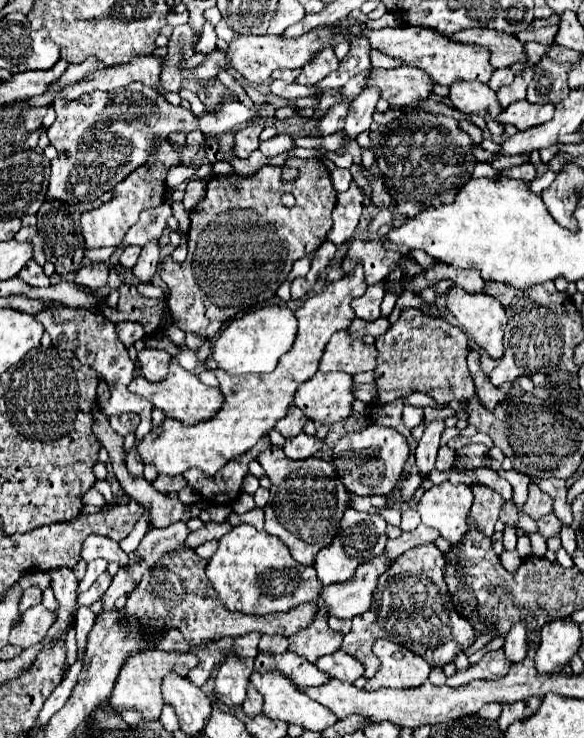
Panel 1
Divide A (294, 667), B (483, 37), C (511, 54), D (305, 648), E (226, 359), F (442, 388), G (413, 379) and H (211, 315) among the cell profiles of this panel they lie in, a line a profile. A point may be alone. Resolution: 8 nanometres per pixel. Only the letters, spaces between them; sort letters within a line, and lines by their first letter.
A
B C
D
E
F G
H

